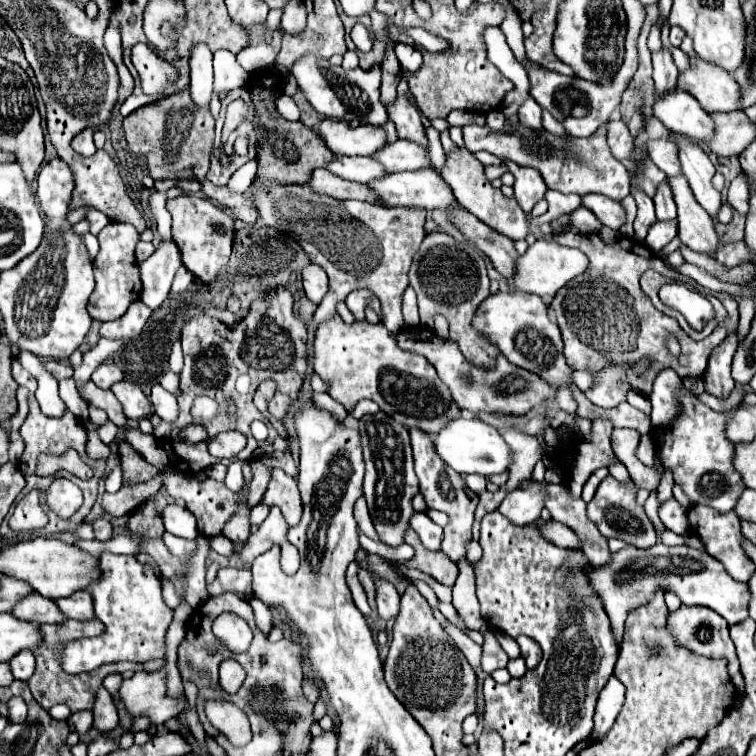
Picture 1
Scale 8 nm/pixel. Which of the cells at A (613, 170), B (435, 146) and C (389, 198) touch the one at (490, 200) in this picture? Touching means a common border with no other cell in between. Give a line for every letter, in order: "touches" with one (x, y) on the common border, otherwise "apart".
A: touches (469, 150)
B: touches (444, 163)
C: touches (448, 184)

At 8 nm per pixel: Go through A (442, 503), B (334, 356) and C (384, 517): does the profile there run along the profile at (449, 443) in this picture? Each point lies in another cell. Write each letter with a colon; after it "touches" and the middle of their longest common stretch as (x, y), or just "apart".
A: touches (442, 458)
B: touches (444, 427)
C: apart

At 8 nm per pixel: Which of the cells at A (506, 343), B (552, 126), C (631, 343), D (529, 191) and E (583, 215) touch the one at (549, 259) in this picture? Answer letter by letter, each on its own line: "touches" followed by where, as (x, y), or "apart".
A: touches (525, 290)
B: apart
C: touches (573, 247)
D: apart
E: apart

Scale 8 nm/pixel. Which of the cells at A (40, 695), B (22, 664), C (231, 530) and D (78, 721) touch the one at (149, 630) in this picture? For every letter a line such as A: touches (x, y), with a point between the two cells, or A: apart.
A: touches (97, 666)
B: apart
C: apart
D: apart

